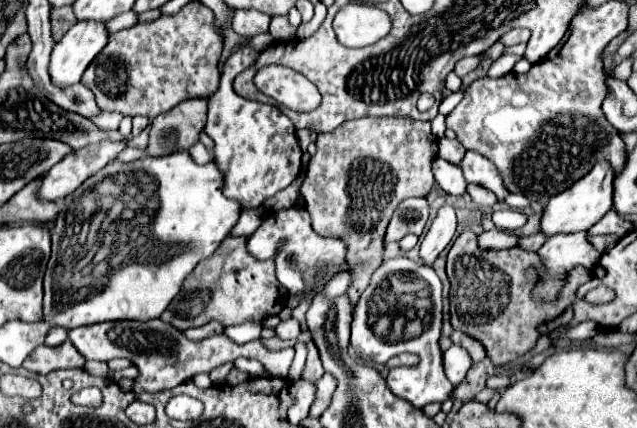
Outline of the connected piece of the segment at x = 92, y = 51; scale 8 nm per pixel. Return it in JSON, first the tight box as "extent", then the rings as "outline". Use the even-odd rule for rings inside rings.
{"extent":[48,21,108,87],"outline":[[[78,21],[54,45],[48,73],[54,87],[70,87],[80,81],[88,63],[102,51],[108,41],[104,23]]]}

